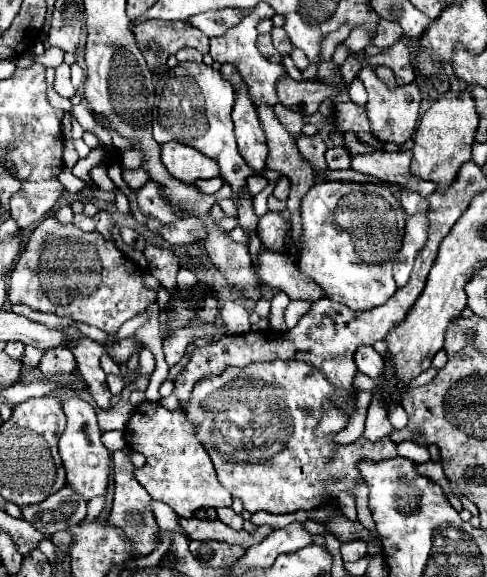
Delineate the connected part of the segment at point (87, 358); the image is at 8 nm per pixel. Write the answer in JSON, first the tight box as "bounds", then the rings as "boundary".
{"bounds":[60,327,112,411],"boundary":[[[64,327],[60,331],[72,341],[72,355],[76,357],[78,373],[82,375],[84,381],[88,381],[88,391],[94,397],[96,405],[104,411],[110,409],[112,393],[108,391],[108,385],[106,385],[106,373],[100,367],[100,357],[106,353],[104,347],[100,343],[80,335],[74,327]]]}

